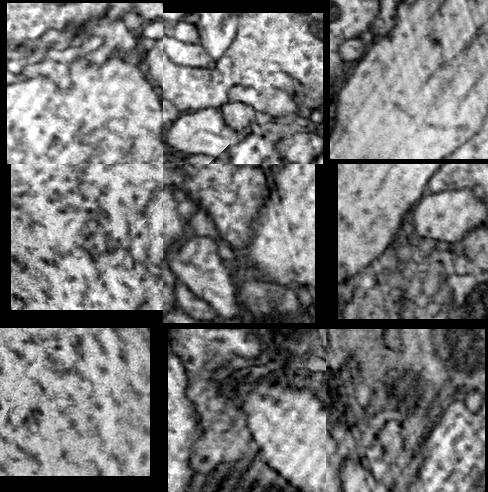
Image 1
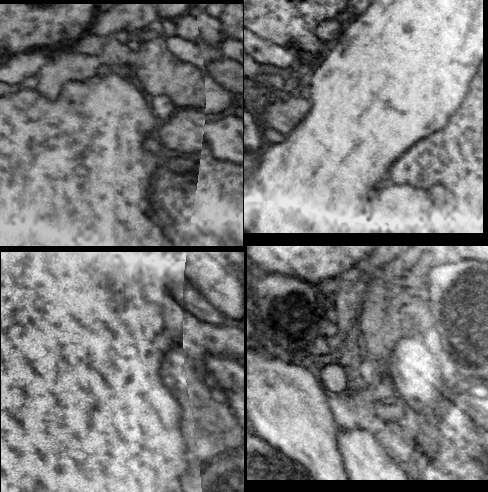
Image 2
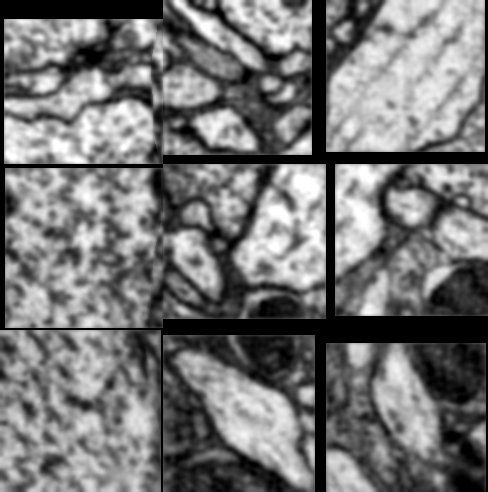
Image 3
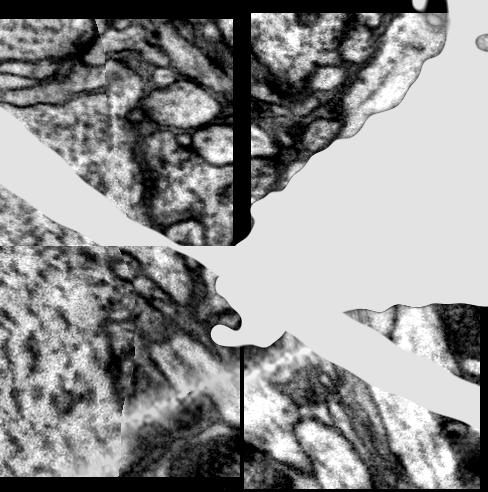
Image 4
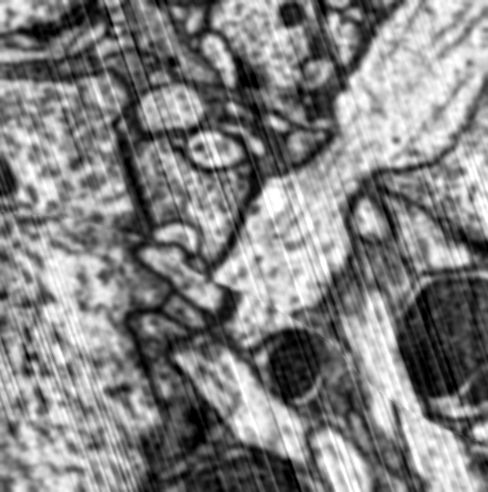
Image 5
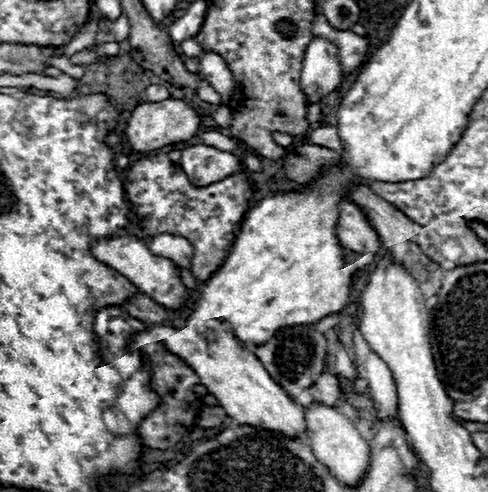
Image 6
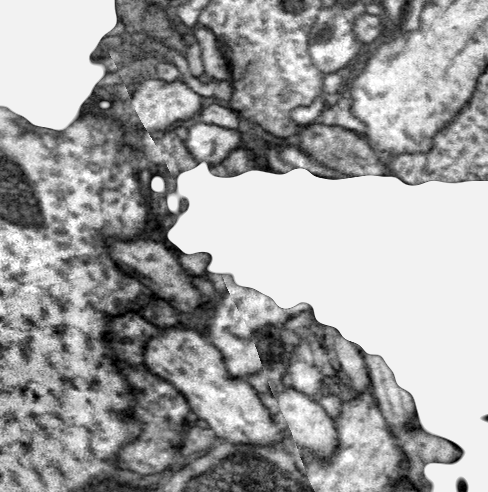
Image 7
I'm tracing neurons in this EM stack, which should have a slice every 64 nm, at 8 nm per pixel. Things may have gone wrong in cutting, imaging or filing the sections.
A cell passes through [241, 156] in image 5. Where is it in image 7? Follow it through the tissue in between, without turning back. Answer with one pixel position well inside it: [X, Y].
[212, 144]

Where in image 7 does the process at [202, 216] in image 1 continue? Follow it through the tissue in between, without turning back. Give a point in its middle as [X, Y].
[193, 259]

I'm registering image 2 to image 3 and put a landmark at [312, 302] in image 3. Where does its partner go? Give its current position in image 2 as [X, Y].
[325, 298]

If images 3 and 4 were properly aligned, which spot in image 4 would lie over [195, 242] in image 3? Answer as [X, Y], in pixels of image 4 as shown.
[170, 256]

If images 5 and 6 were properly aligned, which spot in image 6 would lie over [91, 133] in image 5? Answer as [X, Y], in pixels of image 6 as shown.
[89, 147]

